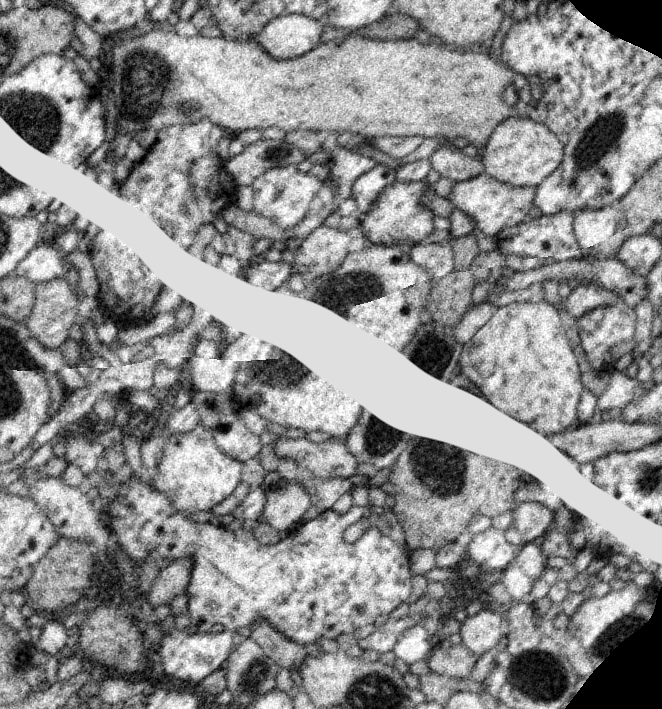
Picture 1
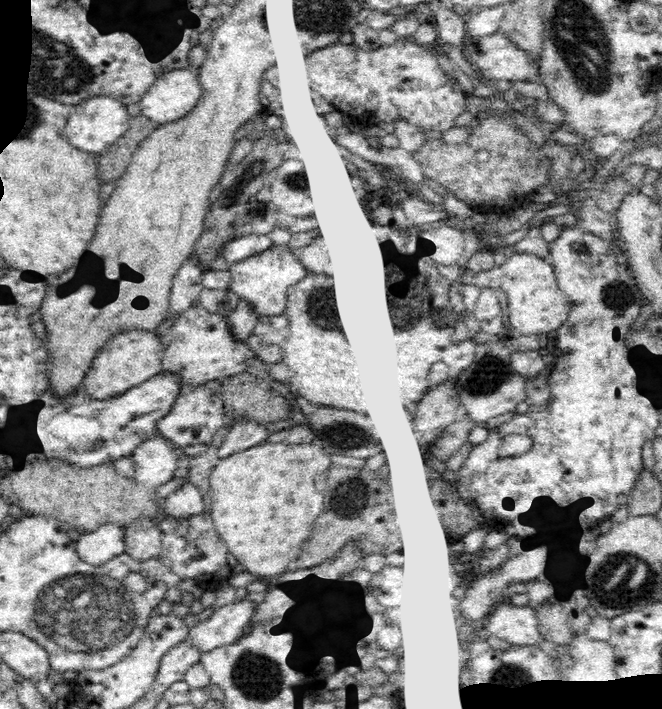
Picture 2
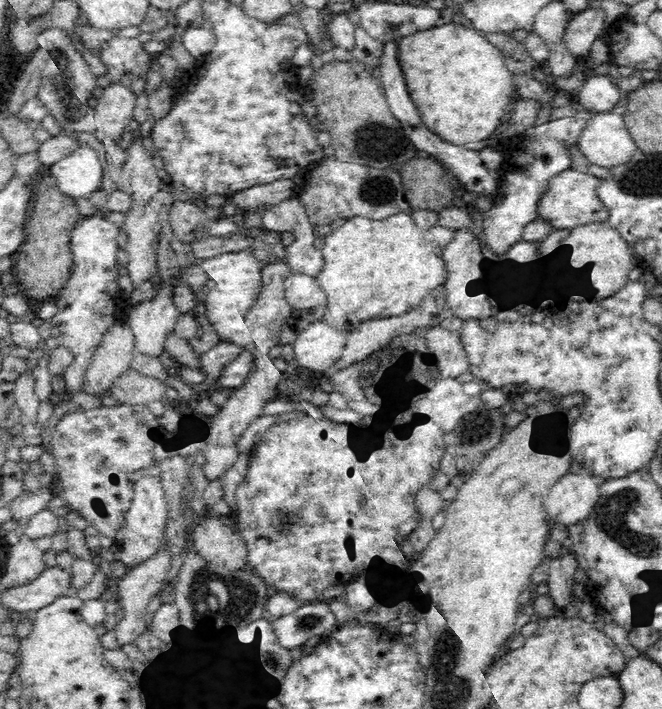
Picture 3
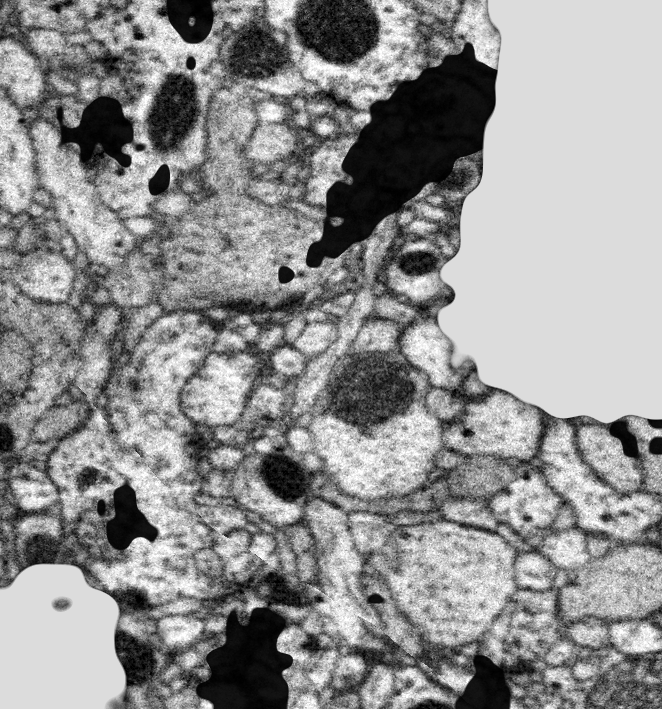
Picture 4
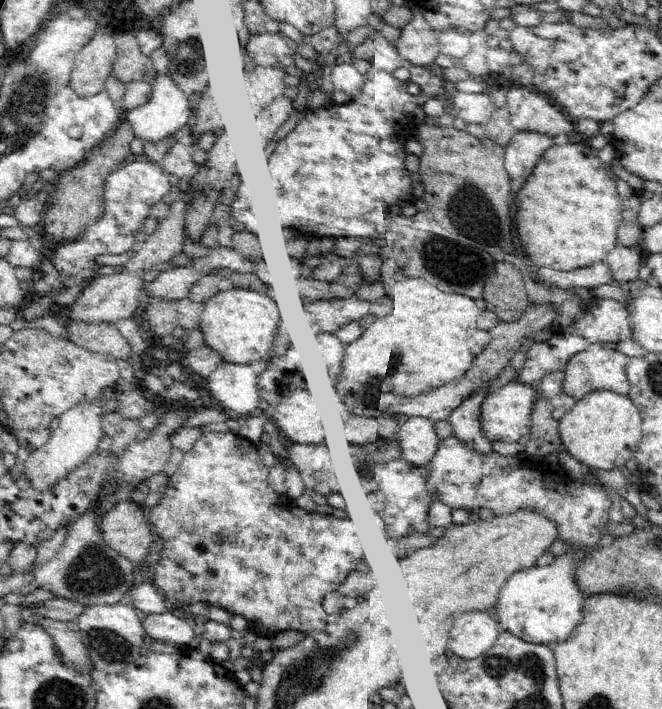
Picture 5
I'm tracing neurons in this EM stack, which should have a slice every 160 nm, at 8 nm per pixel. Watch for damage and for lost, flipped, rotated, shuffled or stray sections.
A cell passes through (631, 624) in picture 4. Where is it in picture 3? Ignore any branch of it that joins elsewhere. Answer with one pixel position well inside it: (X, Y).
(598, 94)

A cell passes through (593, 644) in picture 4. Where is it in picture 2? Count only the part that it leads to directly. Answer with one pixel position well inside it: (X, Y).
(143, 541)

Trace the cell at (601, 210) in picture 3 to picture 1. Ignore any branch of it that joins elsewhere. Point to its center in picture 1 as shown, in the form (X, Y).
(491, 205)

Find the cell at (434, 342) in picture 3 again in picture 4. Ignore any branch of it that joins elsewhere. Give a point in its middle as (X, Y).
(379, 336)

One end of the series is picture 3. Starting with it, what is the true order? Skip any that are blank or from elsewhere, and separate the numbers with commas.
3, 5, 1, 2, 4

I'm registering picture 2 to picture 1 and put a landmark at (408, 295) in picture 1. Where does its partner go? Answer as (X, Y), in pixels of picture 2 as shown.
(288, 371)

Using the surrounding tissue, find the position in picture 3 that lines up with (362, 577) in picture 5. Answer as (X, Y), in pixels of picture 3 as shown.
(448, 460)

